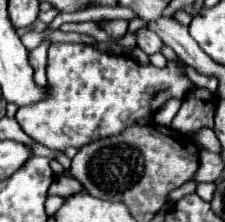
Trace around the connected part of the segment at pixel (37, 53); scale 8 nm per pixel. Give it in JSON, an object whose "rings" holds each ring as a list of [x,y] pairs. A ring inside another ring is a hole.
{"rings":[[[43,40],[35,50],[31,50],[29,54],[29,60],[31,60],[31,66],[35,70],[35,82],[39,86],[45,86],[47,84],[47,78],[45,78],[45,64],[47,64],[47,48],[51,46],[49,40]]]}

